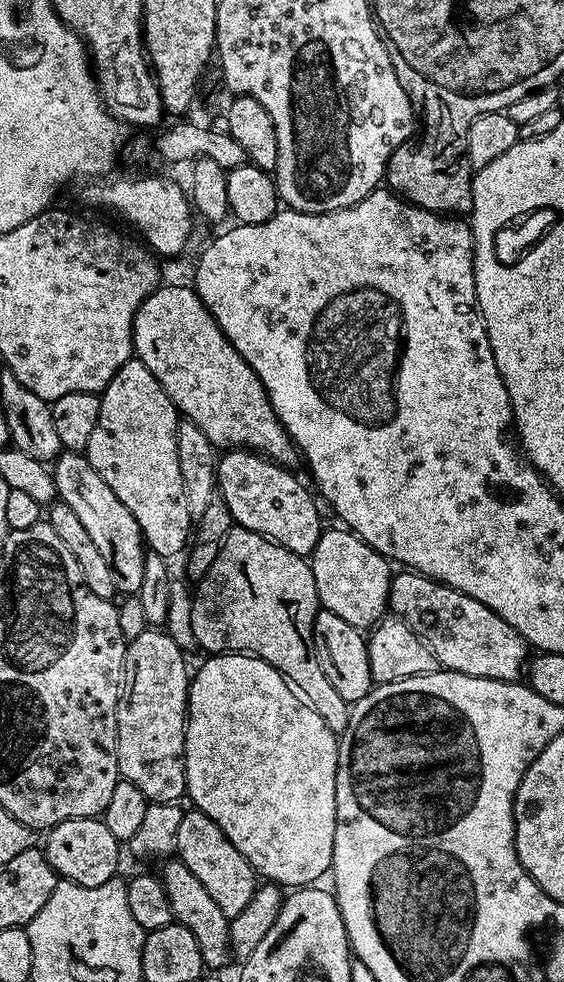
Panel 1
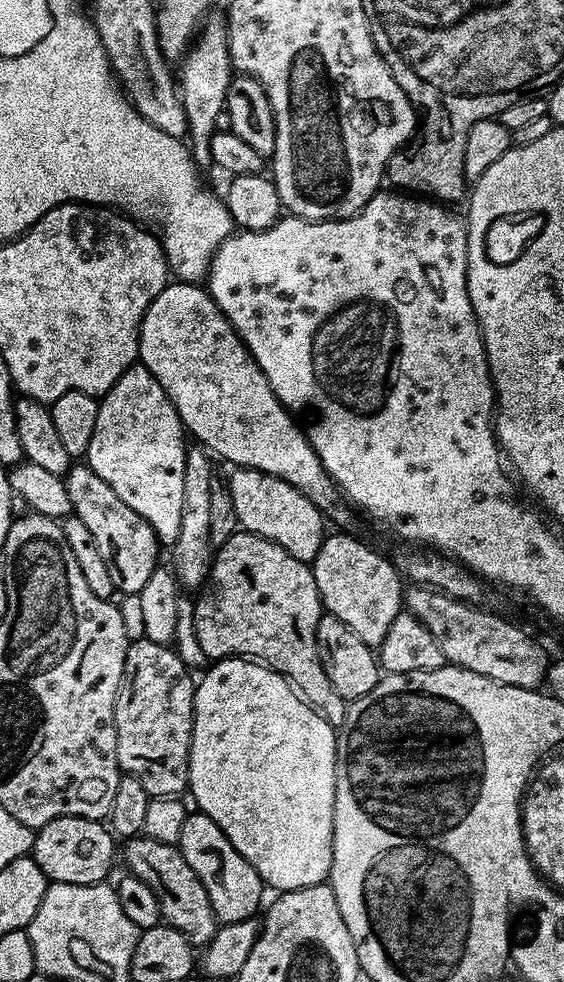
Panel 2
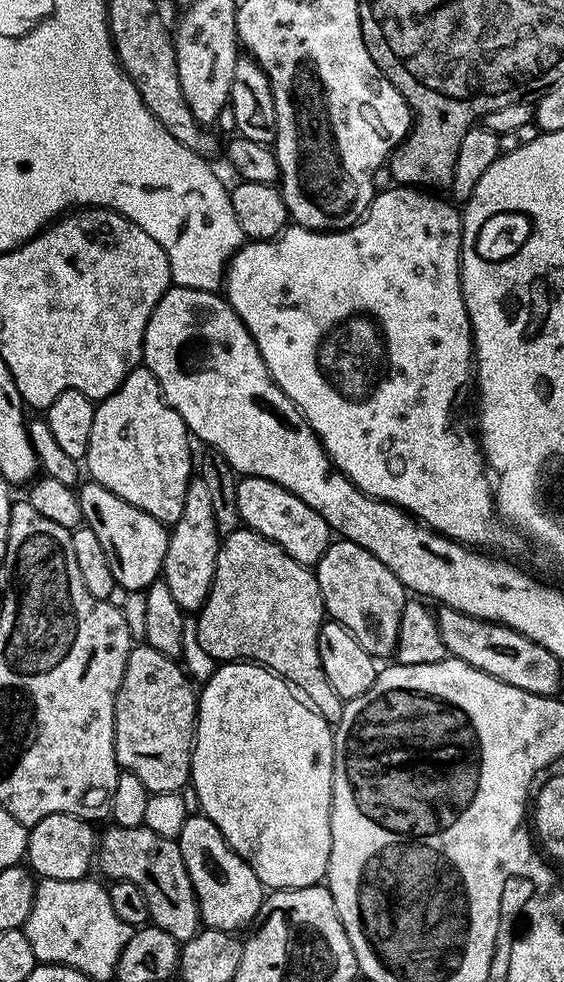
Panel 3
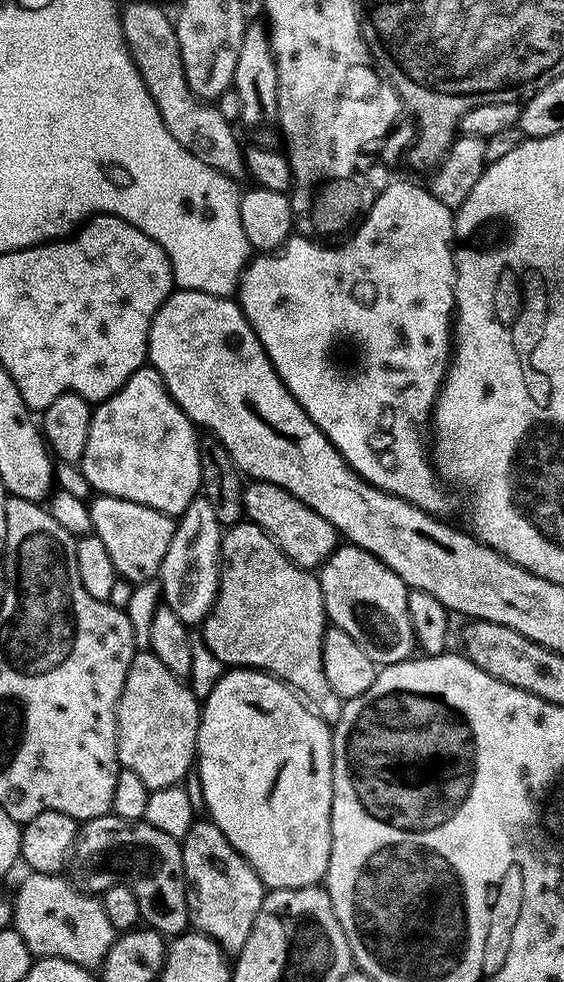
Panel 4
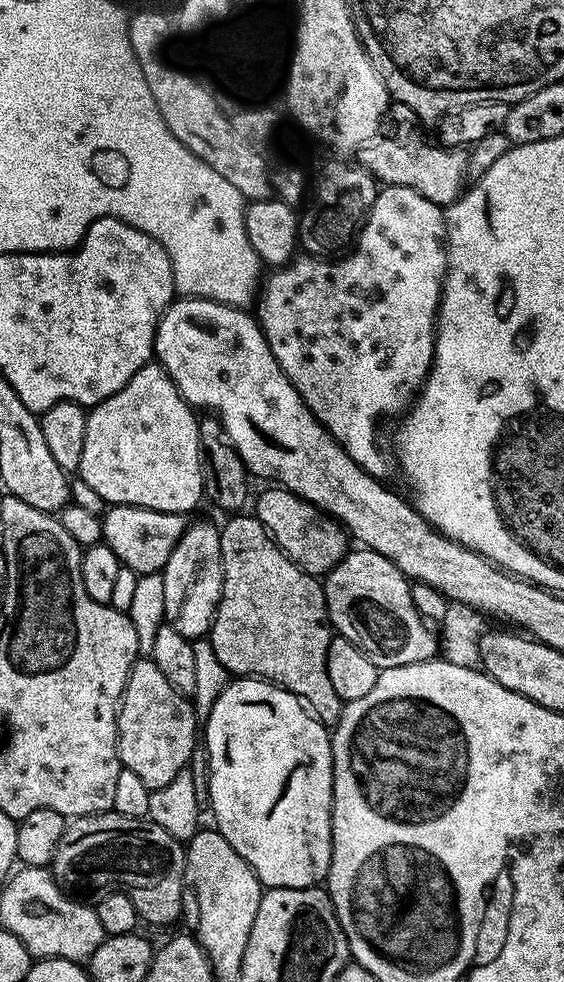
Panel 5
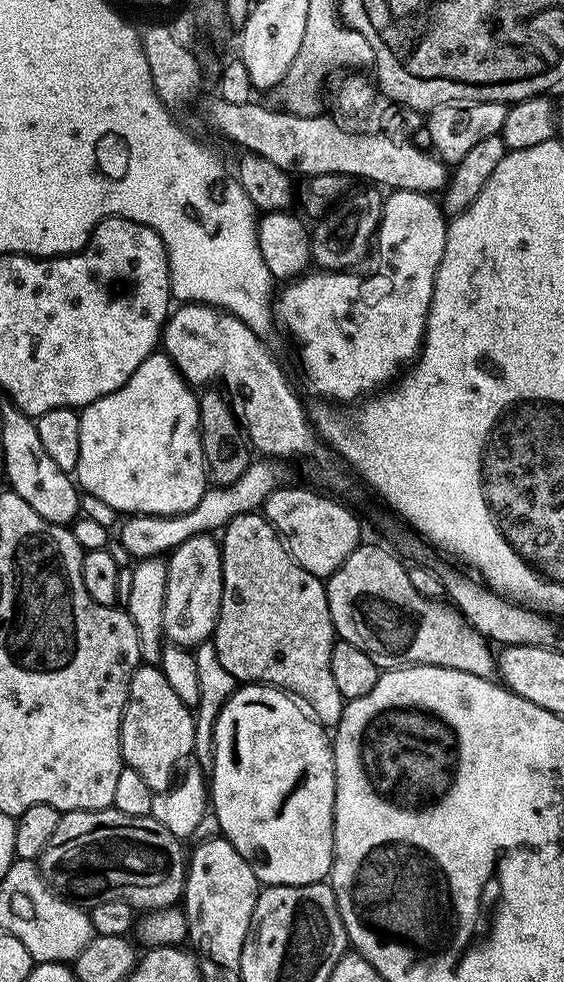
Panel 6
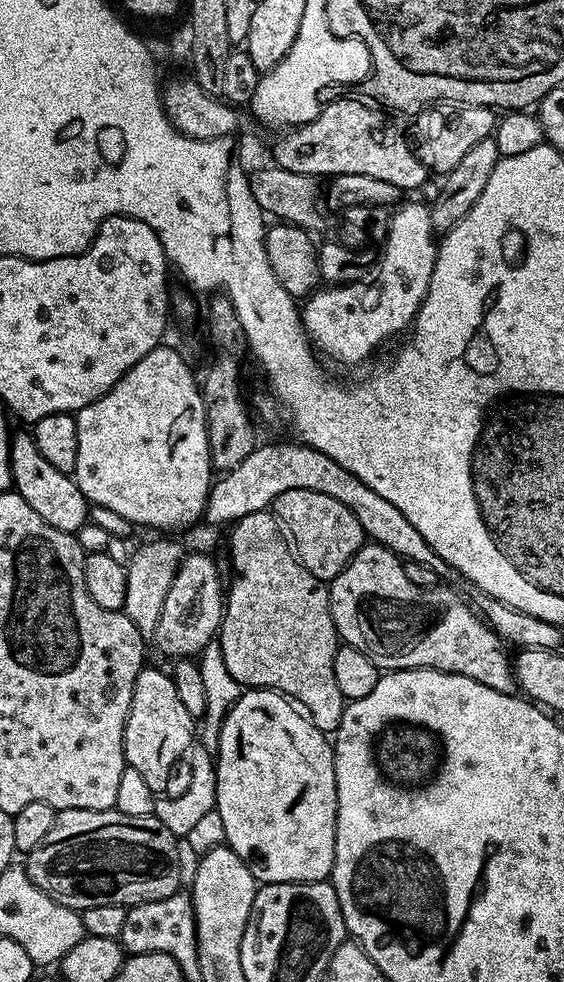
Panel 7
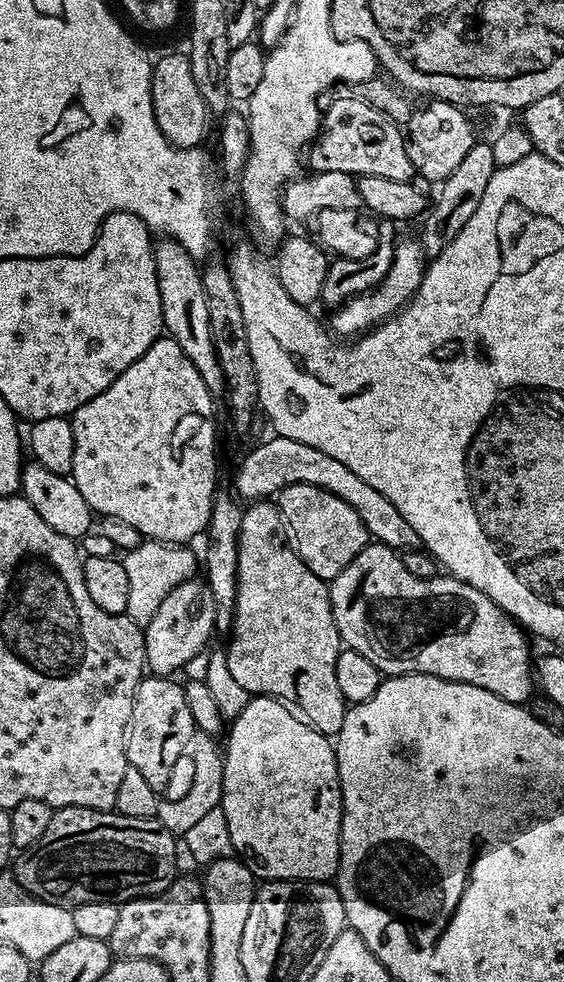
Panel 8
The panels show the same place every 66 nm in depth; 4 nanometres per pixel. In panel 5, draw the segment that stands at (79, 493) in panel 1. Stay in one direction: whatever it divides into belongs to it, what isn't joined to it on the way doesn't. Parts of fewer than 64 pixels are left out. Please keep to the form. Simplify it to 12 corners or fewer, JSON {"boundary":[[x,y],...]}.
{"boundary":[[109,507],[103,543],[137,577],[163,573],[189,521]]}

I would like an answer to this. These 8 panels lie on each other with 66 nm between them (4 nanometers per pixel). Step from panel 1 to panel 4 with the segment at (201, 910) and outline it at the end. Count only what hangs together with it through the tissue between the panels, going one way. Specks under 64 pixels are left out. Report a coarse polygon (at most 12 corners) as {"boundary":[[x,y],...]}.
{"boundary":[[85,820],[75,887],[134,890],[161,936],[189,931],[182,844],[144,820]]}

